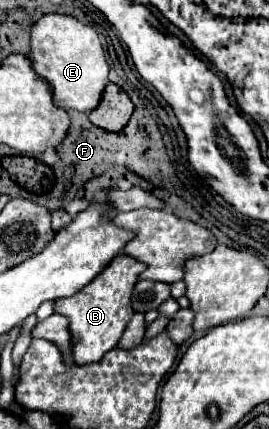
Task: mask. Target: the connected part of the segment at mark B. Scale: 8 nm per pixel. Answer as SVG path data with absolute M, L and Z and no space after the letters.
M119 254L105 266L103 272L99 272L87 286L83 286L79 292L75 292L69 298L55 300L55 314L61 314L69 320L69 332L73 342L73 362L77 366L85 366L91 362L99 362L105 352L113 350L123 336L133 310L131 310L131 290L139 278L139 274L145 270L145 264L139 260Z

